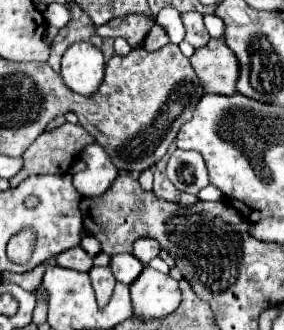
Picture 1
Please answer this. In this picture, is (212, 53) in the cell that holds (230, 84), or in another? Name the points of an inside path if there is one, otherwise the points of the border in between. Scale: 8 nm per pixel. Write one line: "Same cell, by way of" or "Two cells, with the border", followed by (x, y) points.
Same cell, by way of (225, 71)

